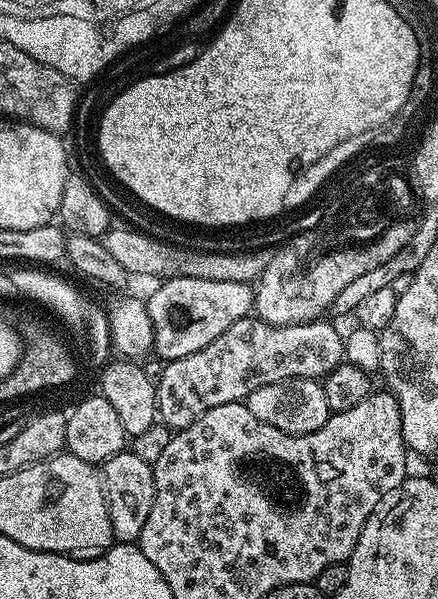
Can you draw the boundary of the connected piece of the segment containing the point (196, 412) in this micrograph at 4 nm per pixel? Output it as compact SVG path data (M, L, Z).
M249 314L243 316L238 322L234 322L234 326L230 326L230 330L226 330L226 334L218 334L218 338L214 338L214 342L210 342L210 346L202 346L202 350L194 350L194 354L186 354L186 358L174 358L167 361L163 365L164 369L160 372L160 380L155 381L156 386L156 411L158 413L159 423L165 424L167 428L179 430L181 428L189 428L194 422L198 422L198 418L202 418L202 414L206 414L206 410L214 410L214 406L226 406L227 404L238 404L247 401L250 394L254 394L254 390L258 390L258 386L270 386L274 382L282 382L283 380L293 380L294 378L306 378L307 380L320 380L338 367L339 364L345 363L344 359L344 336L332 324L327 324L327 319L321 318L312 320L308 324L291 324L290 326L274 326L268 324L265 320L257 318L255 315Z

